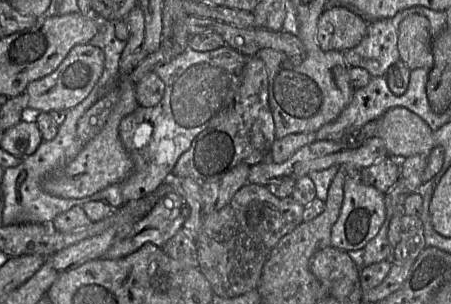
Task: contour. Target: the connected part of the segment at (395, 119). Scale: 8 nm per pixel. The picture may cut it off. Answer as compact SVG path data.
M404 107L390 108L377 120L377 136L383 140L388 157L428 157L435 146L429 125Z

